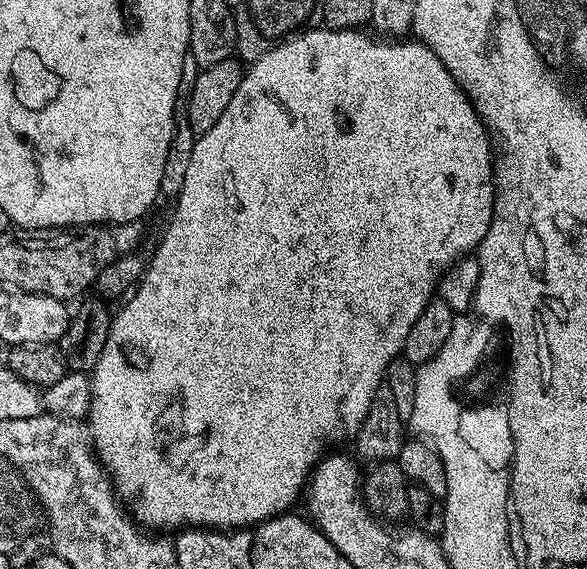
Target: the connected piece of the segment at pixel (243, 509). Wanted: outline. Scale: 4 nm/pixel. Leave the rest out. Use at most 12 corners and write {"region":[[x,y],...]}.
{"region":[[309,28],[199,134],[90,372],[152,531],[355,438],[494,141]]}

